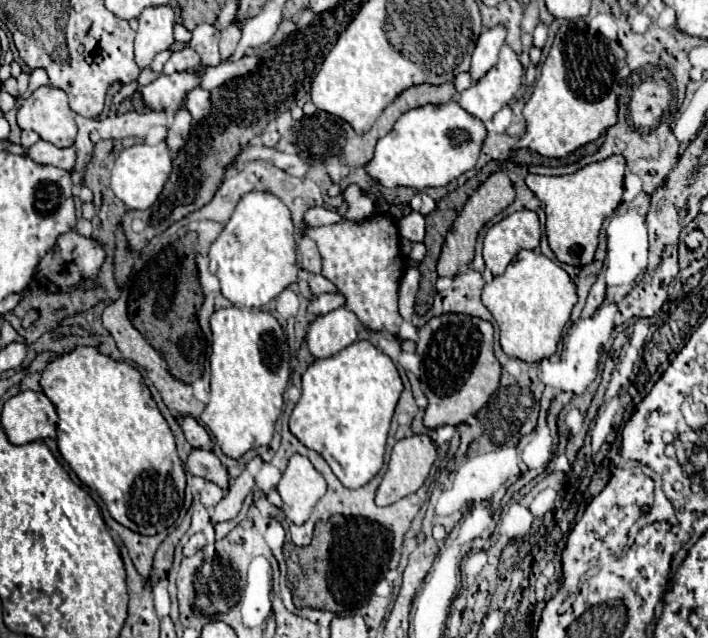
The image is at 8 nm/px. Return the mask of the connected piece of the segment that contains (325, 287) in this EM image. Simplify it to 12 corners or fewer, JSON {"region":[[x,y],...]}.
{"region":[[314,275],[310,279],[310,289],[314,295],[334,293],[326,277]]}

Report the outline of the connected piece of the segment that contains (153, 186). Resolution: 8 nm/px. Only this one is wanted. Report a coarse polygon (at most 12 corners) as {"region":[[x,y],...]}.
{"region":[[166,141],[120,153],[112,191],[130,209],[148,209],[172,171]]}

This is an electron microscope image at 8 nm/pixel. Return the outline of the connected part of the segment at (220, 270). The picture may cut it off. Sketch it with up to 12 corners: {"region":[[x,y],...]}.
{"region":[[246,193],[210,247],[234,307],[296,281],[288,207]]}

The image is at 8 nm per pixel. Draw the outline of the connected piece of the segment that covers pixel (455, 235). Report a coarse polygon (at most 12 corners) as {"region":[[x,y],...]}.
{"region":[[494,171],[450,227],[438,275],[454,277],[474,257],[486,221],[514,201],[508,175]]}

